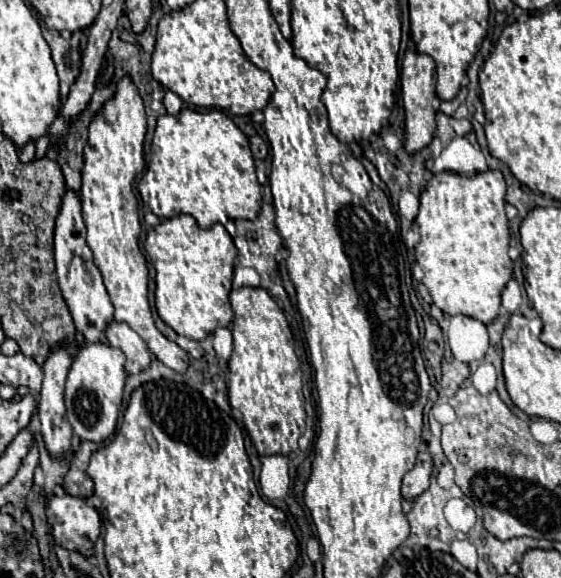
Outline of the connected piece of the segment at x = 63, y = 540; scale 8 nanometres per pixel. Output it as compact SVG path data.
M69 494L47 498L47 524L55 544L65 550L89 554L101 534L101 520L95 508L87 506L83 498Z

